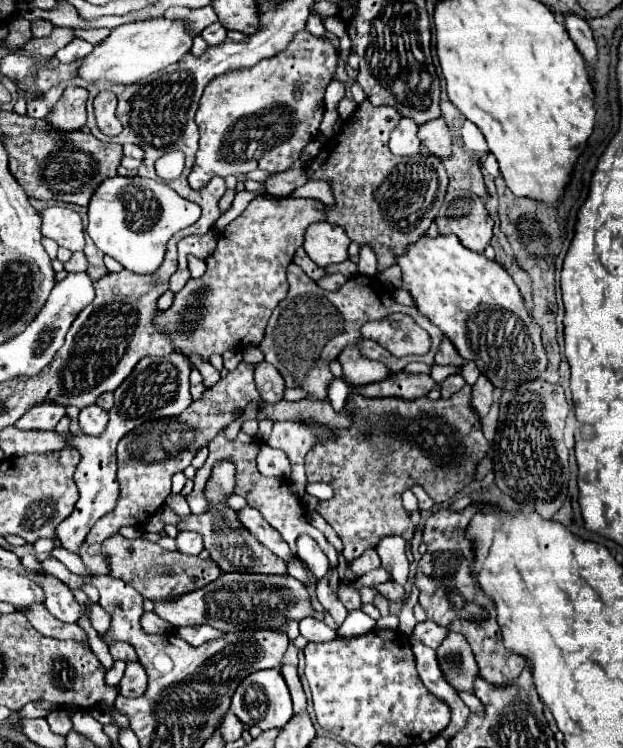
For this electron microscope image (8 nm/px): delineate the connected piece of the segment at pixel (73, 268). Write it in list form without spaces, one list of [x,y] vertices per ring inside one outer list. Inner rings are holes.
[[[73,252],[71,260],[65,262],[65,270],[67,270],[67,272],[85,272],[87,266],[89,266],[89,264],[87,264],[87,258],[85,258],[83,252]]]

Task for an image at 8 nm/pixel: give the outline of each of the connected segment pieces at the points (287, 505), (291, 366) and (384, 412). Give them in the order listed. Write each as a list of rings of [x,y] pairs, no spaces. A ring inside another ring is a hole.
[[[221,430],[221,432],[209,442],[209,458],[207,458],[207,462],[205,462],[205,464],[197,470],[197,474],[195,474],[193,492],[187,496],[187,502],[189,502],[191,512],[193,512],[193,514],[201,514],[201,512],[205,512],[207,506],[209,506],[209,502],[203,498],[203,488],[205,488],[205,482],[207,482],[207,478],[209,478],[209,468],[211,468],[211,464],[217,462],[217,460],[221,460],[221,458],[233,458],[233,462],[235,462],[235,466],[237,466],[237,474],[235,474],[235,494],[243,496],[243,498],[249,502],[251,508],[257,508],[257,510],[263,514],[263,518],[283,536],[283,540],[289,542],[289,546],[291,546],[293,552],[295,552],[295,540],[297,540],[297,536],[309,534],[309,536],[315,538],[317,544],[325,550],[327,558],[329,558],[329,564],[331,564],[331,566],[337,566],[337,550],[325,540],[323,532],[315,530],[315,528],[307,522],[307,512],[305,512],[305,508],[303,508],[303,502],[289,494],[289,482],[287,482],[285,478],[267,478],[267,476],[263,476],[263,474],[257,470],[257,466],[255,466],[255,456],[257,456],[259,444],[261,444],[259,438],[247,436],[245,432],[239,432],[235,440],[229,440],[229,438],[225,436],[225,430]]]
[[[297,264],[287,266],[287,280],[289,280],[289,294],[277,304],[277,308],[271,314],[271,320],[265,330],[265,338],[259,344],[261,352],[265,354],[265,362],[273,364],[279,374],[285,380],[287,388],[301,388],[307,392],[307,398],[315,398],[325,402],[327,400],[327,388],[333,382],[333,374],[329,370],[329,362],[335,360],[345,346],[355,344],[358,346],[363,357],[371,360],[381,360],[391,374],[401,372],[409,362],[425,362],[429,366],[435,364],[435,354],[439,352],[439,346],[443,342],[443,332],[435,328],[425,316],[417,312],[415,306],[401,306],[397,304],[389,290],[379,282],[371,280],[371,276],[355,274],[349,278],[339,290],[329,292],[317,286],[315,280],[311,280]],[[393,312],[407,312],[413,320],[421,322],[423,330],[431,336],[431,350],[425,356],[405,356],[395,358],[389,350],[379,346],[373,340],[367,340],[361,336],[361,326],[369,320],[379,320],[383,316],[389,316]]]
[[[467,384],[459,394],[449,400],[431,402],[427,396],[417,400],[401,400],[401,398],[367,398],[359,392],[353,392],[347,398],[345,410],[353,416],[353,426],[348,429],[331,428],[334,437],[329,442],[317,444],[305,456],[305,472],[309,482],[325,482],[333,488],[331,500],[320,501],[317,512],[331,524],[337,536],[343,540],[343,556],[353,560],[361,556],[365,550],[375,548],[381,538],[397,534],[411,542],[415,528],[409,520],[409,512],[401,504],[403,490],[411,488],[411,484],[421,484],[425,492],[433,498],[433,502],[447,502],[453,494],[463,490],[475,474],[479,460],[489,452],[491,444],[483,436],[481,420],[471,406],[473,388]],[[371,432],[369,438],[363,434]]]

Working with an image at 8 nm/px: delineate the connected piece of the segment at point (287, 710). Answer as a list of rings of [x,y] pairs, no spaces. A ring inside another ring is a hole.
[[[271,668],[271,670],[257,670],[255,674],[249,674],[233,694],[231,712],[247,726],[257,726],[261,730],[283,728],[291,720],[293,708],[291,708],[291,696],[287,684],[283,682],[279,670]]]

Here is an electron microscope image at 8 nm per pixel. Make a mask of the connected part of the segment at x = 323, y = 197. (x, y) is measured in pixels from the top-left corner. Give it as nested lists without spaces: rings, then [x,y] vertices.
[[[321,180],[308,181],[303,186],[294,190],[290,196],[295,198],[318,199],[328,206],[335,204],[329,185],[327,182]]]

